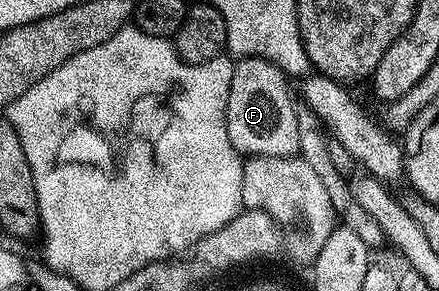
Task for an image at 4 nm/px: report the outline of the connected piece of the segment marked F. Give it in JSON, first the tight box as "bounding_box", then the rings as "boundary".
{"bounding_box":[227,57,298,157],"boundary":[[[243,57],[235,63],[233,81],[229,81],[229,101],[227,102],[227,132],[229,141],[239,150],[240,156],[264,155],[265,157],[298,156],[297,141],[297,99],[291,96],[289,76],[281,68],[264,59]]]}

